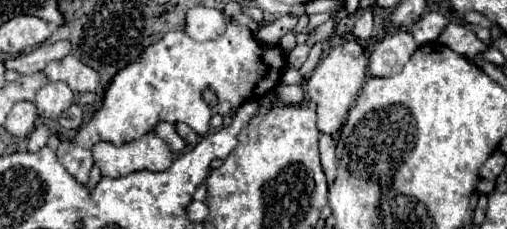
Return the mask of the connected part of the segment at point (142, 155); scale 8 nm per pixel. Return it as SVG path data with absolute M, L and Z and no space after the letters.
M154 131L124 145L100 141L92 147L92 153L94 163L106 177L122 177L132 171L144 169L166 171L174 161L174 153L170 151L168 143L160 139Z

